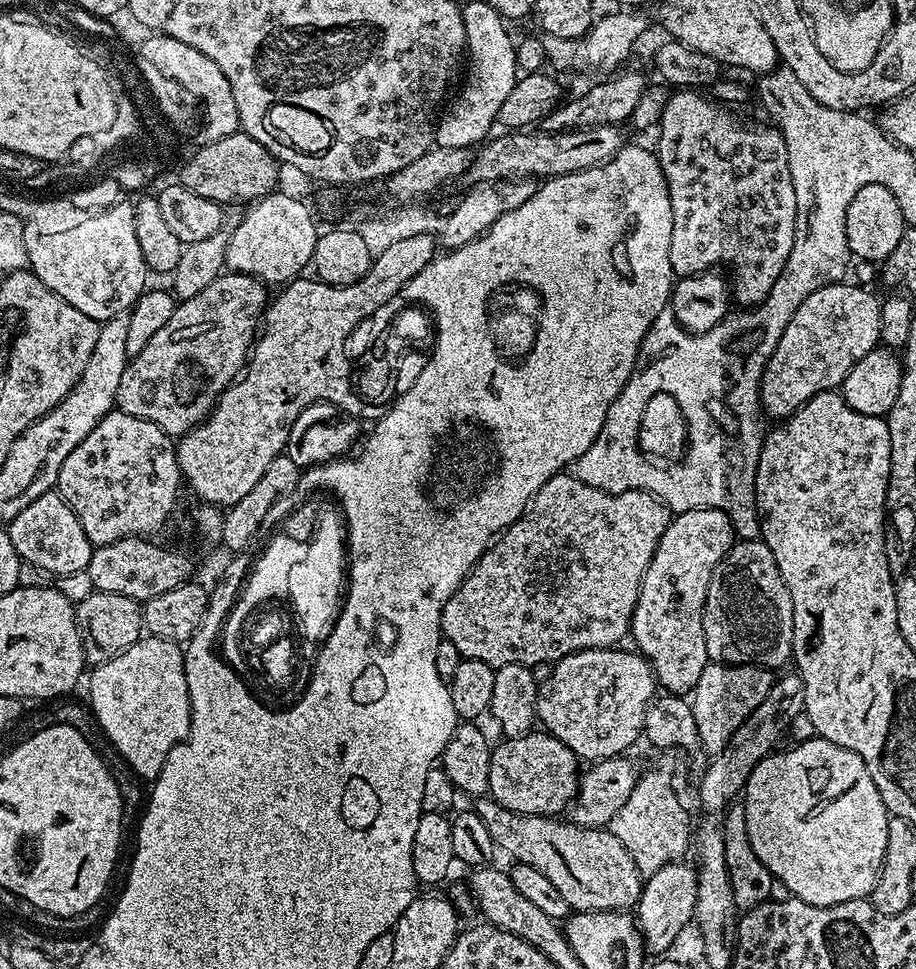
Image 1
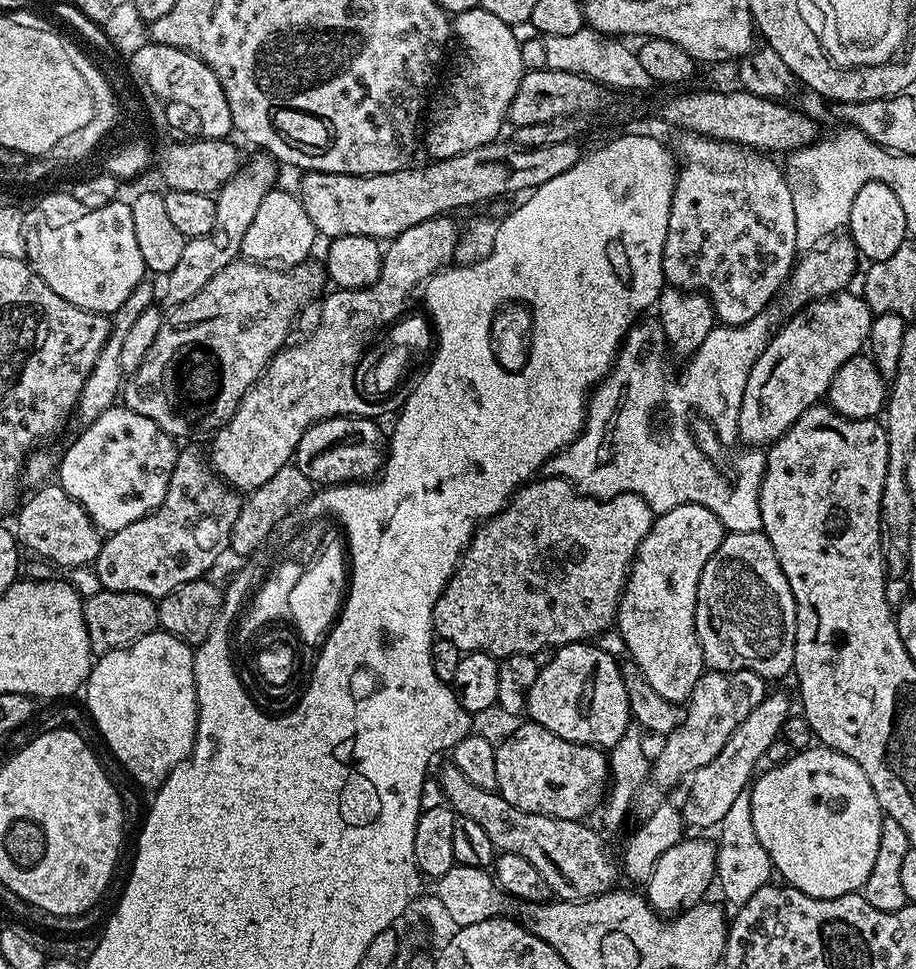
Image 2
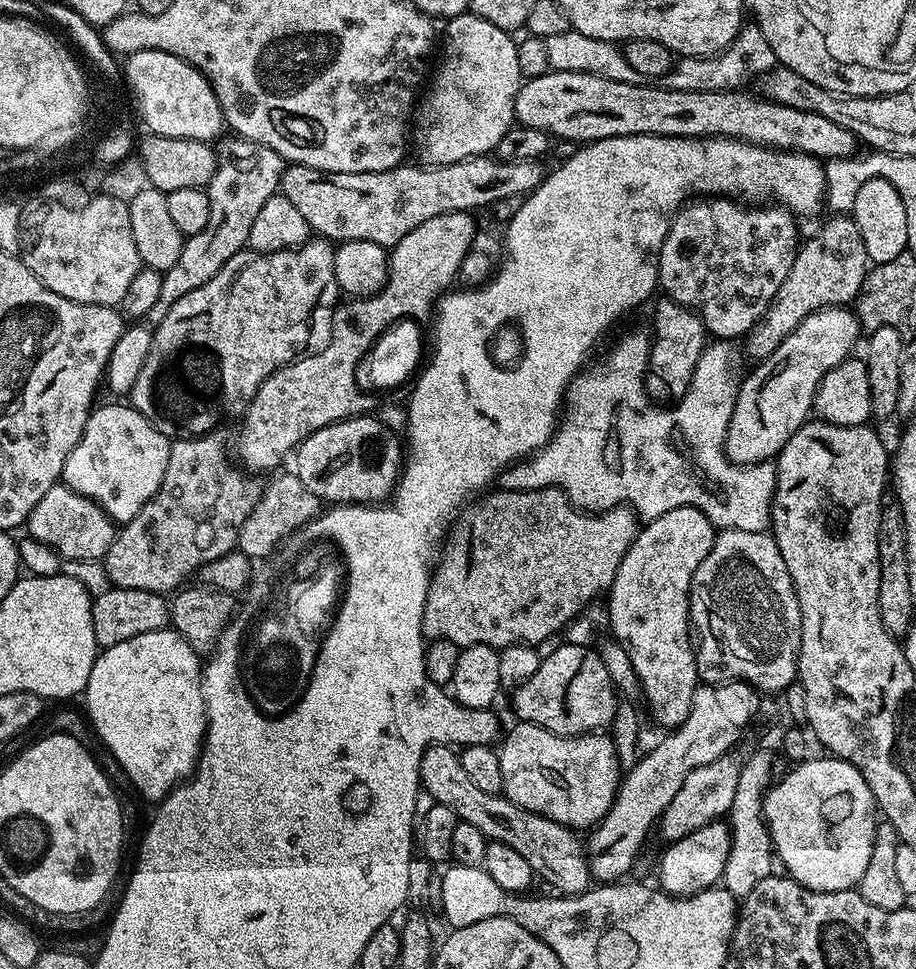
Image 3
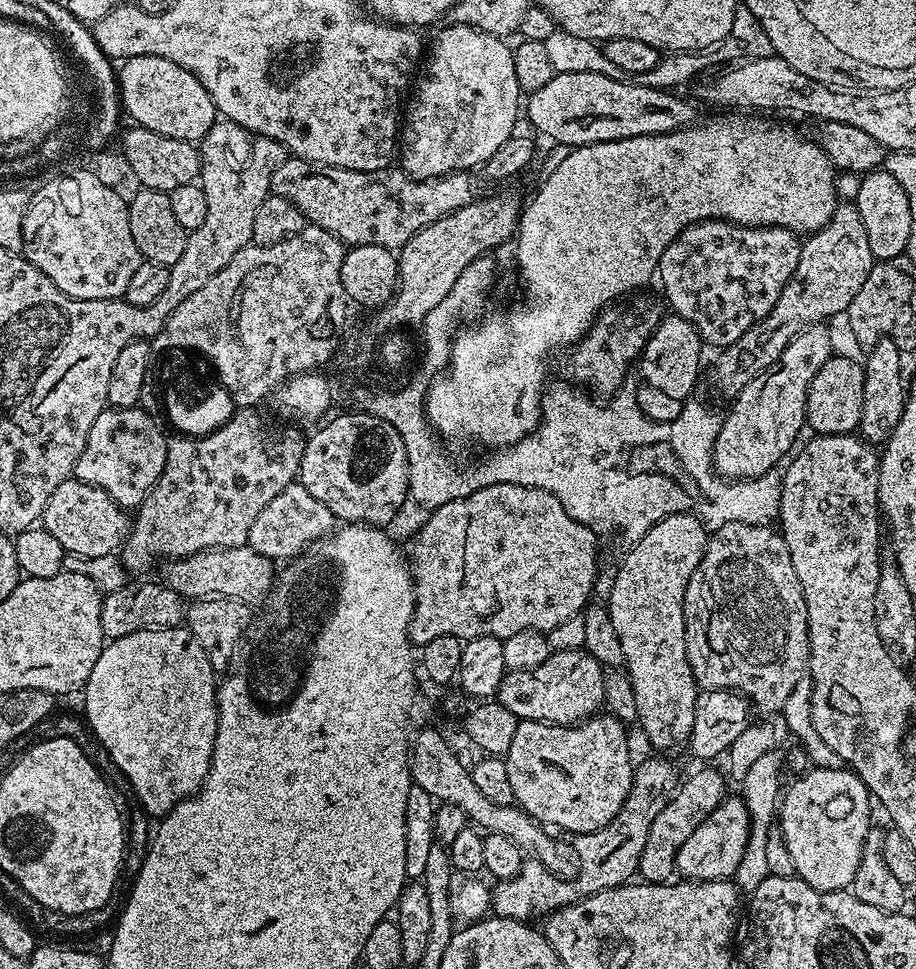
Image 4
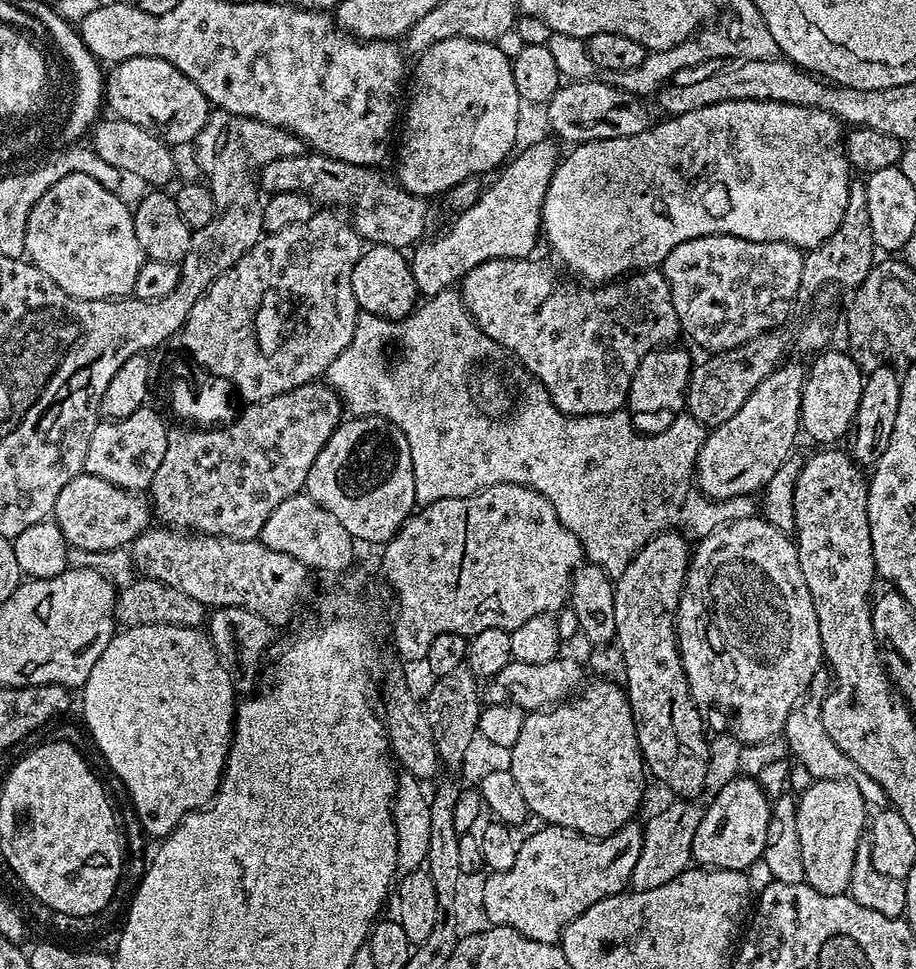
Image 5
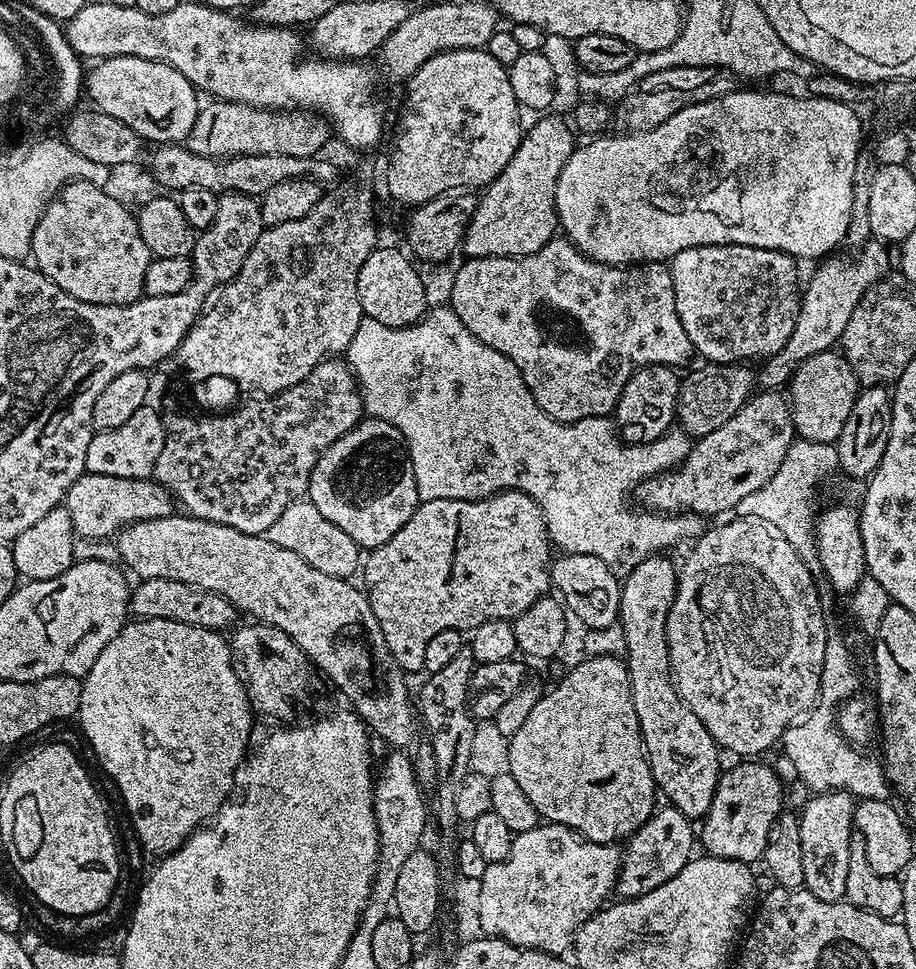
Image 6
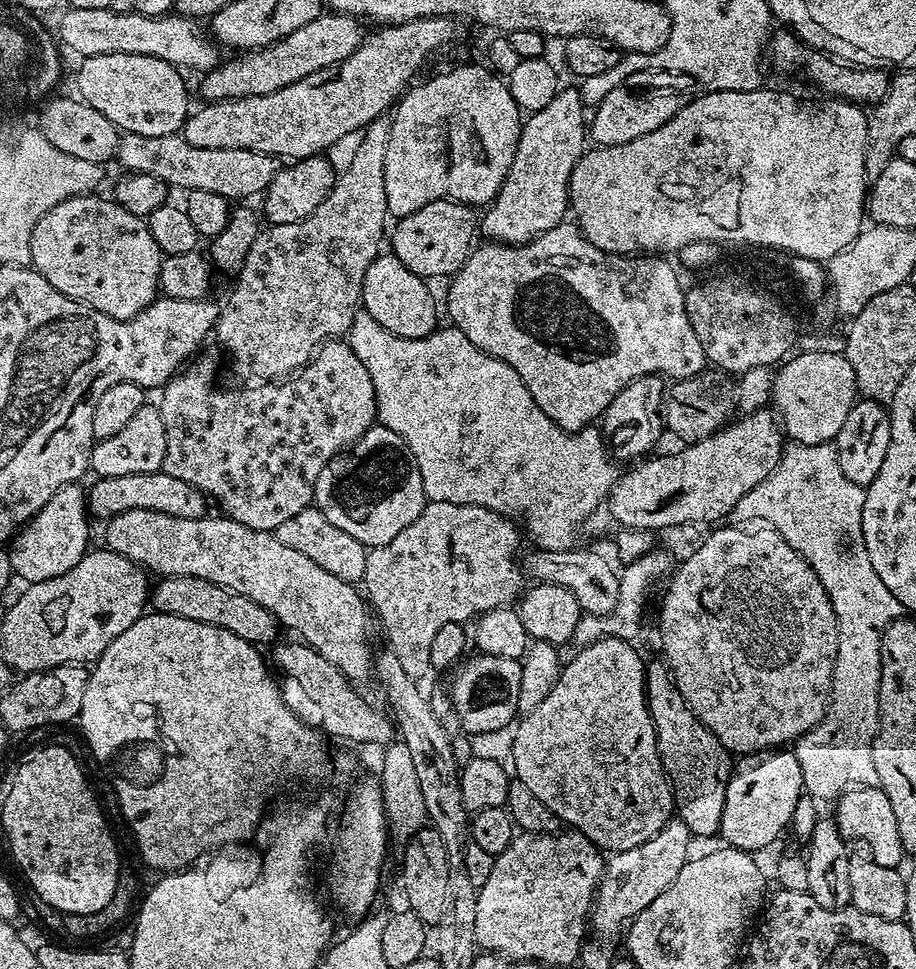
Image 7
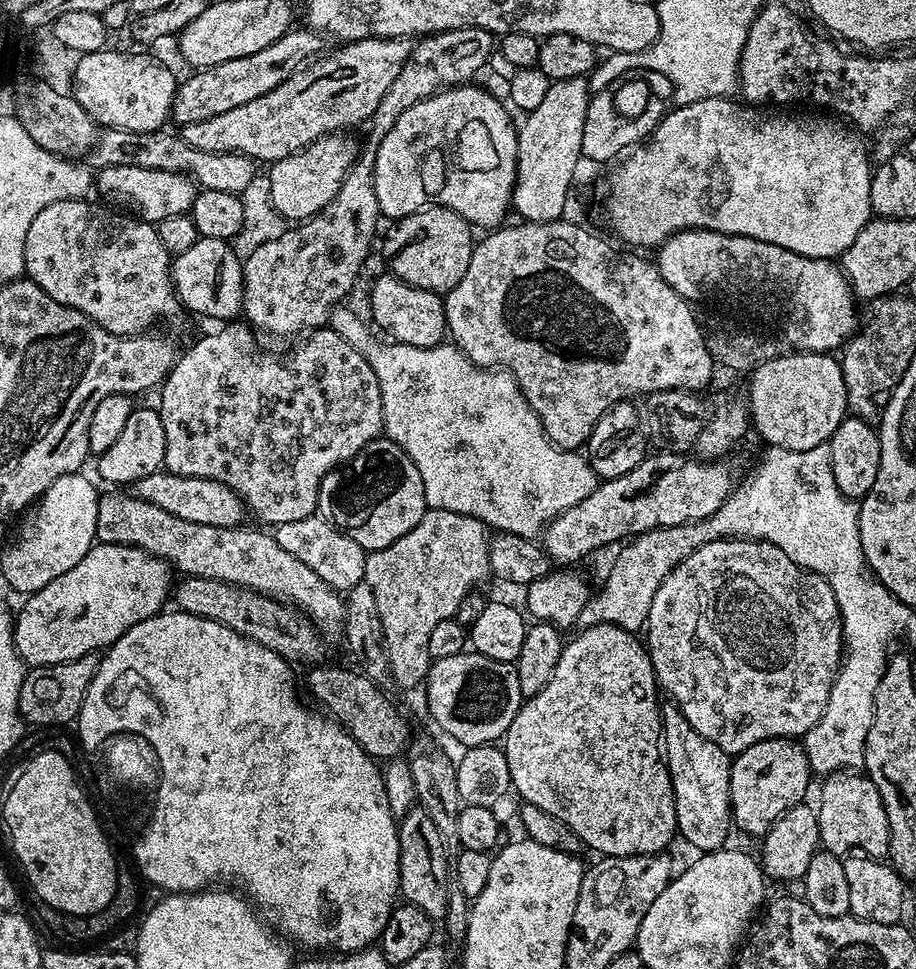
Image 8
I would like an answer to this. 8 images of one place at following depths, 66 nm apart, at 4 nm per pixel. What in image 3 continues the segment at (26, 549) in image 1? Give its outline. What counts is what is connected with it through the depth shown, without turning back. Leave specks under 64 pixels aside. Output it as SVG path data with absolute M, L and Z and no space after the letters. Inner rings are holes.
M61 482L50 486L46 494L38 501L38 506L28 516L27 535L38 542L46 542L65 561L96 560L103 561L104 555L110 550L118 531L117 525L98 505L70 490Z

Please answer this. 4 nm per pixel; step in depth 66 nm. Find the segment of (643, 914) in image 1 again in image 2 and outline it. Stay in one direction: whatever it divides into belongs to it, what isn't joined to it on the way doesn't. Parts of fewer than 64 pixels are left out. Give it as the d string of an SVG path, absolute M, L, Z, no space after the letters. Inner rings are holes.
M682 838L658 862L654 865L646 876L646 899L652 908L661 917L671 918L688 908L693 908L695 904L701 903L708 892L708 887L713 887L716 877L716 847L710 839L708 840L688 840Z

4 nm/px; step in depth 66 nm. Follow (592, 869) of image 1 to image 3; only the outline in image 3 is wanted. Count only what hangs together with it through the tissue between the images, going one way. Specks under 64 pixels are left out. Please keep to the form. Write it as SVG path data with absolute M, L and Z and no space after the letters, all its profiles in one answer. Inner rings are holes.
M434 744L426 750L426 754L422 754L420 783L423 791L429 792L437 804L450 806L450 810L454 810L457 821L465 820L470 822L470 826L478 826L478 830L482 830L482 834L489 840L506 842L506 846L514 846L514 850L518 850L518 854L522 854L522 858L526 858L526 862L530 862L533 873L539 879L541 876L546 883L553 884L556 887L553 889L557 893L565 896L578 896L580 893L588 891L590 887L590 857L582 840L576 837L579 835L573 829L567 828L565 824L559 824L548 816L539 816L518 806L503 794L486 794L486 790L480 789L477 783L470 778L470 775L466 774L466 769L462 766L455 747L447 744Z

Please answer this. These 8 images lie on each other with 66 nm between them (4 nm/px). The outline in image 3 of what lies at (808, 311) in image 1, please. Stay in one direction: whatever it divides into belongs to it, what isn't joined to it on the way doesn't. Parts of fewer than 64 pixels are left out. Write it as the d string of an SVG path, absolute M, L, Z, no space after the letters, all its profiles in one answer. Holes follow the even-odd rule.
M851 307L823 308L804 319L774 354L759 361L756 369L741 379L740 393L730 418L724 449L732 463L757 464L779 456L786 442L809 419L818 385L834 366L849 359L848 344L860 335L860 320Z

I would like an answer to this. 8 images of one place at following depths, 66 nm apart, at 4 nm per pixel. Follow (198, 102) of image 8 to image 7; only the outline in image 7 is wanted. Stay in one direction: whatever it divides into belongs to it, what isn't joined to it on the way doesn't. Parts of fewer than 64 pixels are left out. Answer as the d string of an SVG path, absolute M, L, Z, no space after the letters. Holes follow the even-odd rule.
M321 14L299 26L292 34L268 47L249 51L241 55L241 60L228 60L217 63L210 72L203 73L200 92L208 102L217 100L240 100L244 96L261 96L282 86L290 86L310 74L335 64L341 64L358 46L364 42L365 25L357 17L339 14Z

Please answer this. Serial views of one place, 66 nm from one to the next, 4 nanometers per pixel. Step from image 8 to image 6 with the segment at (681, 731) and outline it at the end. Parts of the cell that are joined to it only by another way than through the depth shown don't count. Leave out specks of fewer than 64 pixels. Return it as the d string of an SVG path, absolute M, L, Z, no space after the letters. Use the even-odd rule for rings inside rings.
M657 554L646 558L629 576L623 577L620 589L620 618L619 626L626 638L626 663L628 665L628 677L632 687L634 698L634 714L640 719L640 729L644 739L644 748L648 752L648 761L652 777L657 789L662 793L671 807L677 808L683 816L696 822L708 815L710 804L714 802L714 790L718 786L722 775L720 768L720 755L722 749L716 740L698 722L698 714L686 706L686 702L678 694L676 683L672 680L672 667L668 661L668 643L666 642L666 622L670 614L670 606L676 597L676 582L678 579L678 568L674 563L667 560L667 555Z

